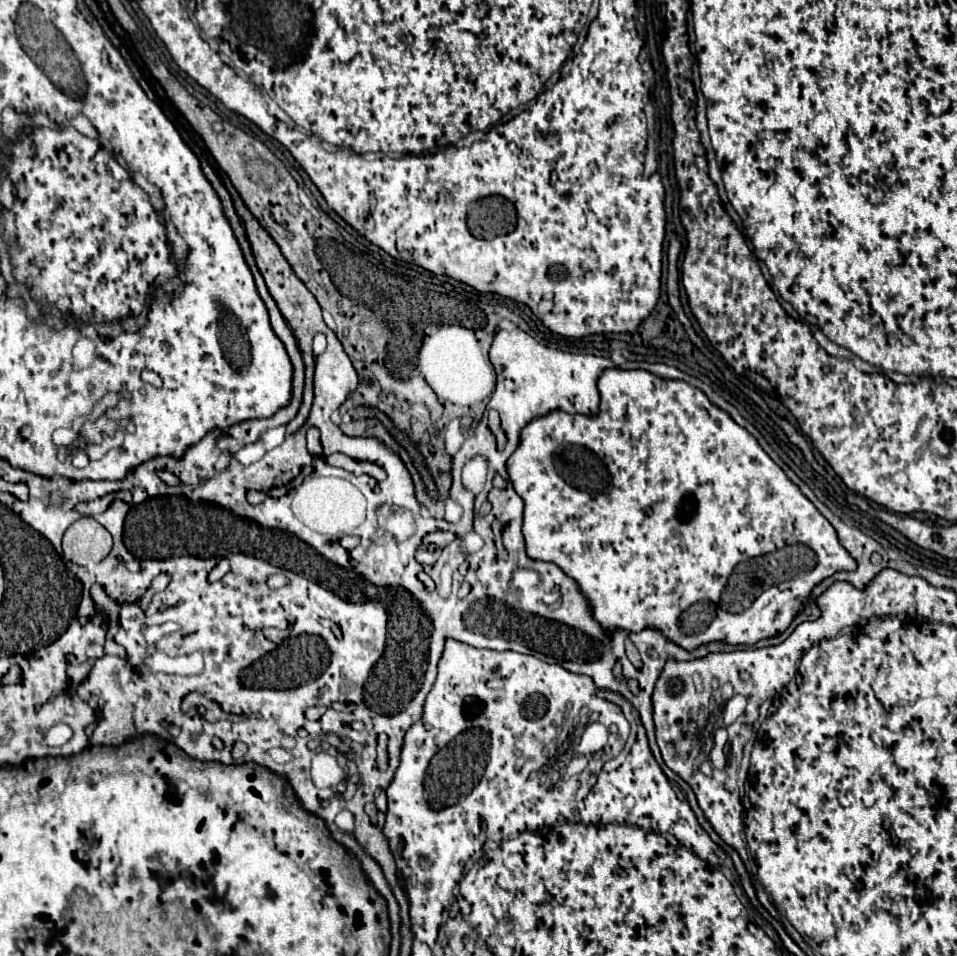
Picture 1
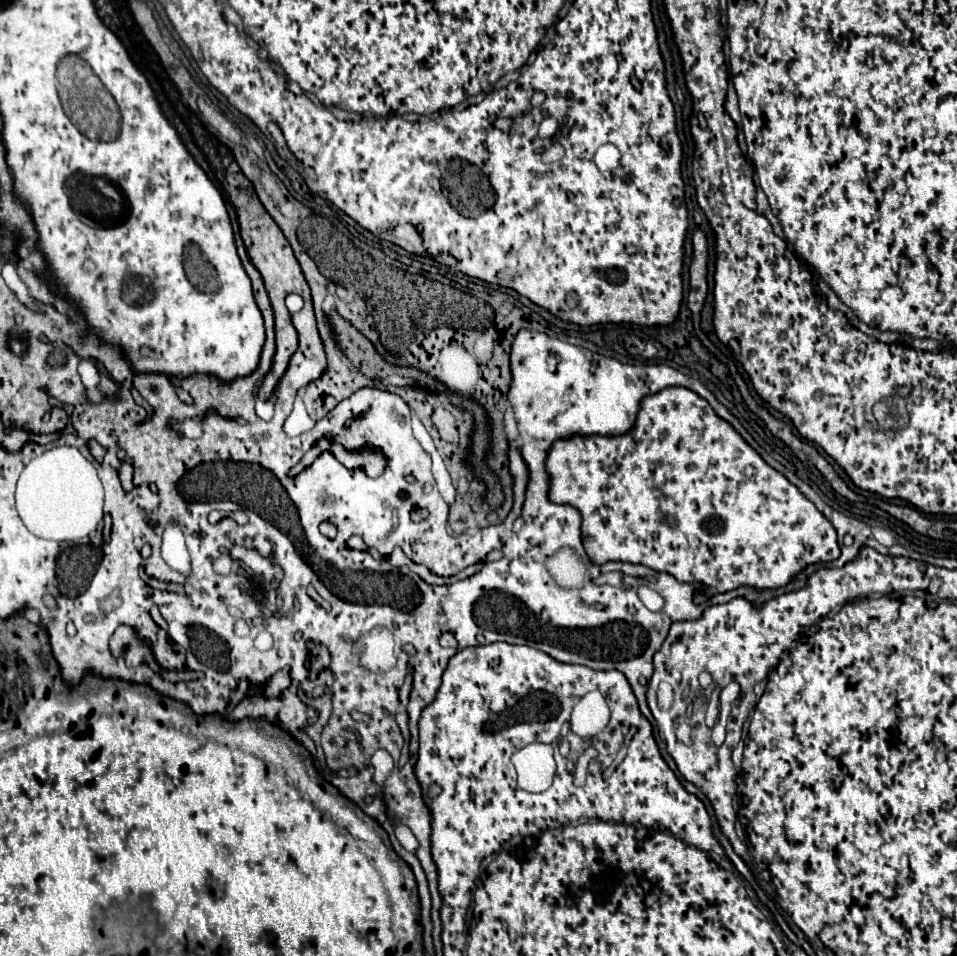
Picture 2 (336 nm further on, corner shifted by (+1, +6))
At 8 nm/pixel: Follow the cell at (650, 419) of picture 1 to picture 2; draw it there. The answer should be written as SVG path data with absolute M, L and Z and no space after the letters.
M671 386L663 388L657 394L649 394L641 400L637 420L633 428L619 436L569 436L559 438L553 442L547 460L545 470L549 474L549 492L547 498L555 504L569 504L581 512L583 524L581 524L581 536L583 546L593 564L605 564L605 562L629 562L629 564L643 564L655 572L667 572L675 580L685 584L701 584L701 588L695 590L693 602L703 604L715 594L723 594L729 590L735 590L739 586L753 586L759 590L765 588L779 588L787 586L799 572L803 572L809 564L819 562L831 562L841 556L839 544L837 544L837 532L833 524L813 506L809 498L805 498L797 486L793 486L783 474L779 474L775 468L771 468L743 438L741 434L723 418L715 414L715 410L709 406L709 402L701 396L697 396L693 390L683 386Z

